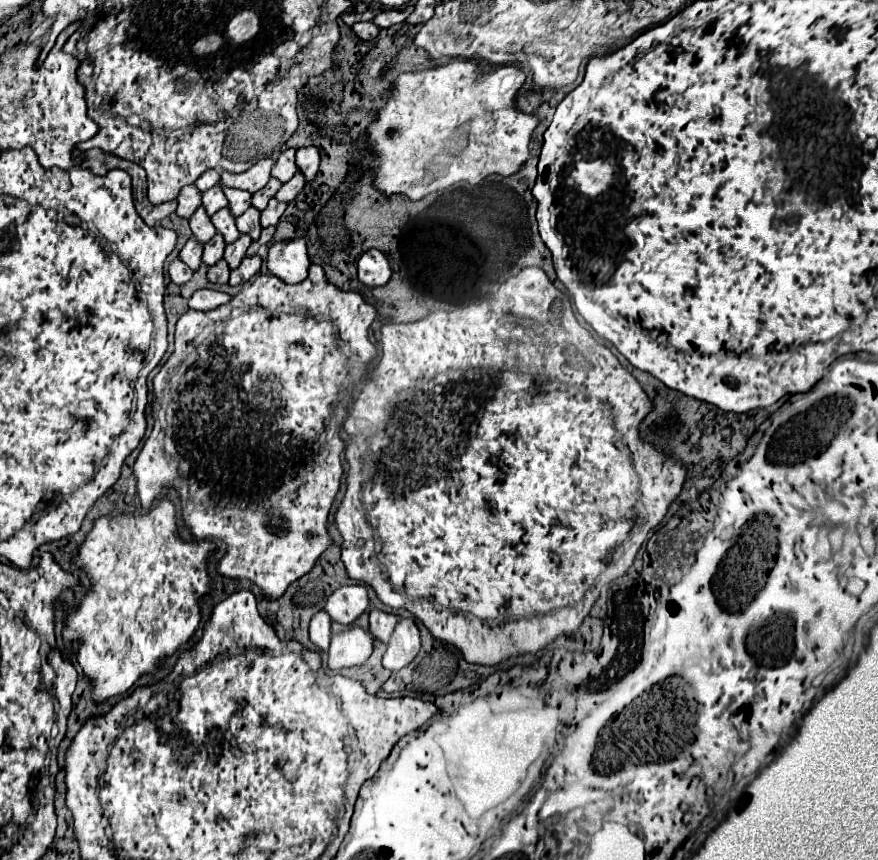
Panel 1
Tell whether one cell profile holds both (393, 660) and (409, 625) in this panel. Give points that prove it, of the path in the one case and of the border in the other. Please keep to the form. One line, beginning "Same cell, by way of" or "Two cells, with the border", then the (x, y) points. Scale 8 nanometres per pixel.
Same cell, by way of (399, 645)

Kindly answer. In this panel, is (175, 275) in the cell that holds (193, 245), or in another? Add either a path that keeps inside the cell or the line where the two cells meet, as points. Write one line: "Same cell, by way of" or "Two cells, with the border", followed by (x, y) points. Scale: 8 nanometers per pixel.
Two cells, with the border (179, 256), (180, 259), (183, 259), (184, 263), (187, 263), (195, 272)

